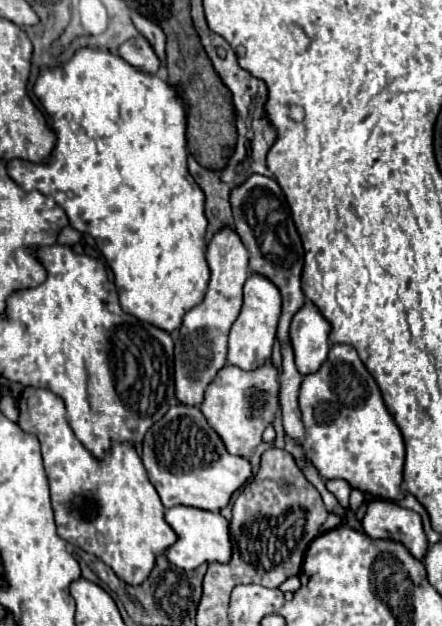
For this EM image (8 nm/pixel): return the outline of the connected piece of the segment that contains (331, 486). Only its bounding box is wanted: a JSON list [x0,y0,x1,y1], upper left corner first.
[326,478,350,506]

